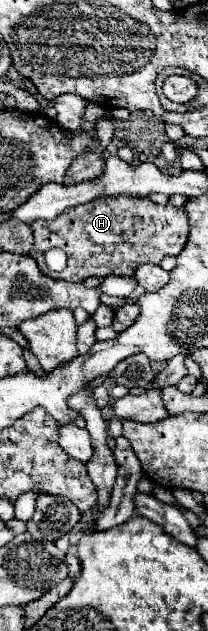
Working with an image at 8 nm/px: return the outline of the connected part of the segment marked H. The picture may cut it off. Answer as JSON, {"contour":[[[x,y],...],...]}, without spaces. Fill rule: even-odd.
{"contour":[[[102,196],[102,198],[96,198],[96,200],[88,202],[88,204],[74,206],[74,208],[70,208],[68,212],[62,212],[60,216],[56,216],[54,220],[36,220],[36,222],[32,222],[32,232],[34,232],[34,248],[30,250],[30,256],[38,262],[40,270],[42,270],[46,276],[50,276],[50,278],[60,278],[60,280],[68,280],[68,282],[84,282],[84,280],[90,278],[90,276],[98,276],[98,278],[106,278],[106,276],[110,276],[110,274],[116,274],[116,276],[134,276],[134,272],[136,272],[136,268],[138,268],[140,264],[160,264],[164,256],[178,256],[178,254],[182,252],[186,240],[188,240],[188,214],[184,212],[184,208],[174,208],[170,203],[167,203],[166,206],[154,204],[154,202],[148,200],[148,198],[140,200],[140,196],[110,196],[110,198],[104,198],[104,196]],[[48,248],[62,248],[62,250],[66,252],[68,264],[66,264],[66,268],[64,268],[62,272],[50,272],[50,270],[46,270],[44,252],[46,252]]]}

